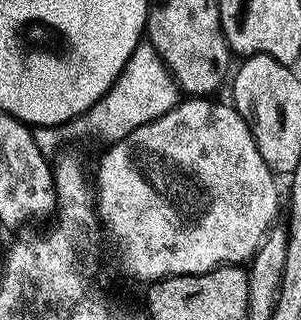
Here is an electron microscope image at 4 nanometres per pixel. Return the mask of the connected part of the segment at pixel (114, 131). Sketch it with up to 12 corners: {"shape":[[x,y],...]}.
{"shape":[[152,45],[130,55],[81,117],[37,128],[41,152],[120,141],[181,97]]}

